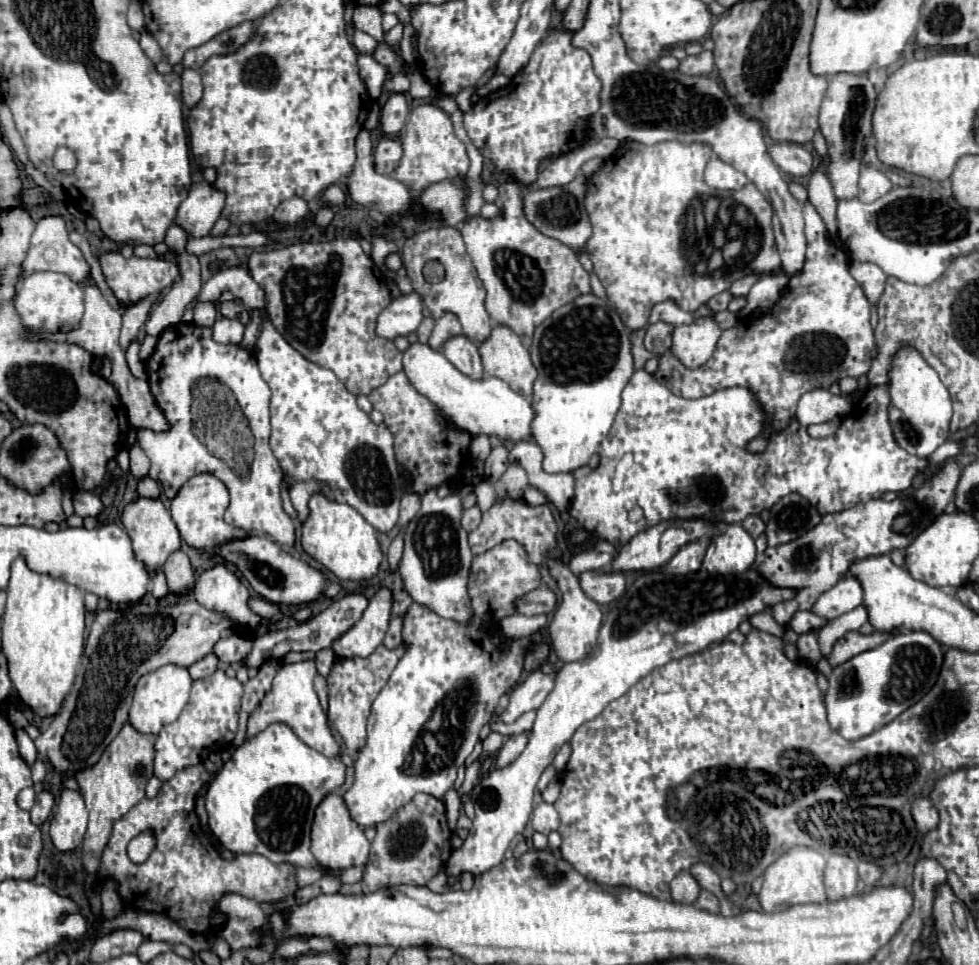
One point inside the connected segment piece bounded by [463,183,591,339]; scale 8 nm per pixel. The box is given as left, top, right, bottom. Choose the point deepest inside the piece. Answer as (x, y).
(527, 276)

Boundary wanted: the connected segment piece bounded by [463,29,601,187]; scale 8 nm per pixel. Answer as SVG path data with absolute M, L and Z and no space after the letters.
M553 29L547 37L537 45L529 63L511 79L507 87L497 93L489 93L481 97L469 113L465 113L465 131L471 143L481 151L483 157L491 159L497 171L507 173L515 181L523 185L533 185L537 181L537 171L541 161L565 155L587 141L587 127L591 117L601 107L601 81L591 67L591 57L585 49L577 49L571 45L573 33L565 29Z

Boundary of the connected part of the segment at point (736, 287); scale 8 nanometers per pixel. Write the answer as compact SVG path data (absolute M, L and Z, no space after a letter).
M747 275L747 277L743 277L743 279L739 279L739 281L735 281L733 285L731 285L731 295L733 297L745 297L747 293L749 293L749 289L751 289L751 285L755 283L759 279L759 275Z

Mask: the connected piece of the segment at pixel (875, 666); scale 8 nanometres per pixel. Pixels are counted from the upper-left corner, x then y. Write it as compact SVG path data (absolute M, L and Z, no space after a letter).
M905 631L875 649L837 665L825 695L829 725L845 739L861 739L913 707L935 685L943 665L943 647L925 631Z

